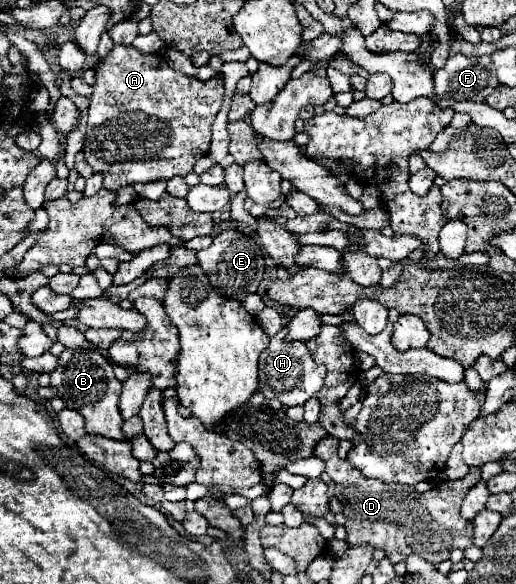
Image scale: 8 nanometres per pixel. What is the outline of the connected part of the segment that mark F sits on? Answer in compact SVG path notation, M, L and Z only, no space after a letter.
M450 58L444 68L434 72L434 96L456 102L484 102L498 88L492 58Z

